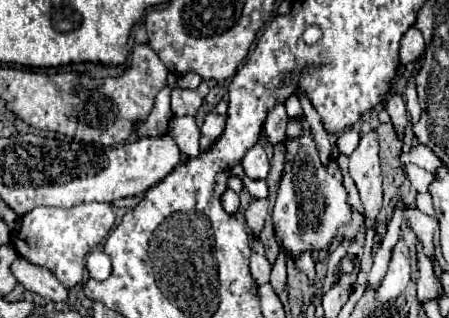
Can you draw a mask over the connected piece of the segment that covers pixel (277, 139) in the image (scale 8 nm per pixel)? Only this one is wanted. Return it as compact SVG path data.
M276 103L268 117L266 117L266 123L264 123L264 131L266 131L266 137L270 141L270 145L276 145L276 143L282 143L286 139L286 109L284 109L284 103Z

